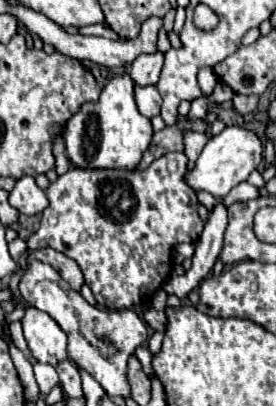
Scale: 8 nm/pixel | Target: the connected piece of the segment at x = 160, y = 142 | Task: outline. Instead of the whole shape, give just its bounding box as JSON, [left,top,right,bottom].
[136,118,206,170]

